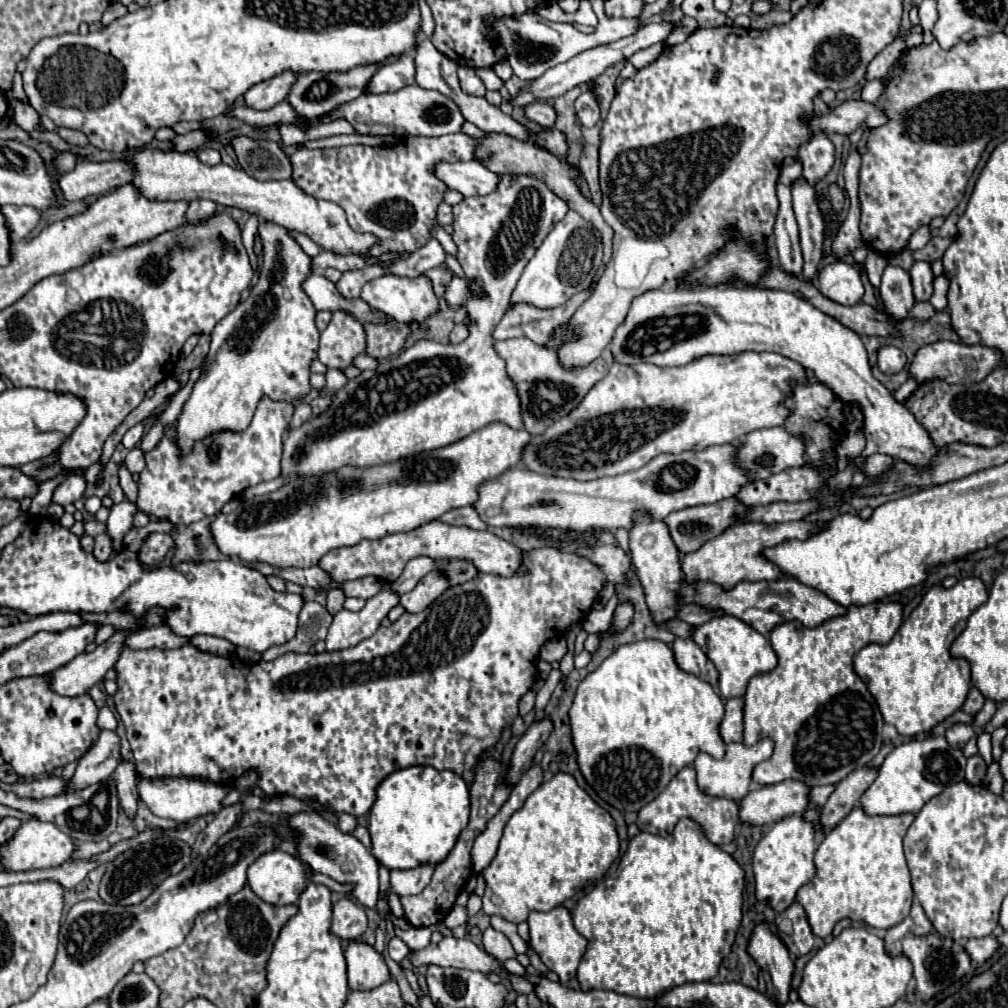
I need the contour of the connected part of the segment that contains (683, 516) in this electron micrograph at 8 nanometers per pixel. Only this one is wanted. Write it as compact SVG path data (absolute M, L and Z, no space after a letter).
M730 497L730 499L724 499L722 503L714 503L714 505L698 505L698 507L688 507L688 509L682 509L682 511L674 511L674 515L668 515L664 519L664 523L668 525L670 535L676 543L676 547L680 549L680 553L694 553L706 541L716 539L718 535L722 535L732 525L744 523L748 509L750 509L750 505L744 505L740 499Z

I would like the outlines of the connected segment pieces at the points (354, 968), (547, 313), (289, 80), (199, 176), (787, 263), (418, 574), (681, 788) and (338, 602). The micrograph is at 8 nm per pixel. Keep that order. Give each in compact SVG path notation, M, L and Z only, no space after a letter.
M354 941L344 951L346 965L348 965L348 985L350 989L370 991L390 979L390 971L382 959L374 951L374 947Z
M590 287L572 295L566 303L554 309L538 309L528 303L516 303L512 305L502 321L494 329L494 339L510 339L510 337L528 337L536 345L546 345L554 329L568 323L574 311L592 295Z
M284 71L268 81L262 81L246 91L244 103L252 109L270 109L270 107L286 101L296 79L298 79L296 71Z
M148 147L138 149L132 155L124 155L122 161L132 163L134 177L132 185L138 193L150 201L194 201L194 199L212 199L214 203L226 207L238 207L256 215L264 221L278 223L290 231L298 231L308 235L316 245L336 255L366 255L378 239L370 233L358 233L350 229L346 223L346 213L322 199L314 199L312 195L304 193L292 179L288 181L258 181L250 177L242 169L234 169L226 163L220 165L204 165L194 153L180 153L174 149L160 149Z
M778 183L778 199L780 199L780 211L774 225L774 245L778 251L778 263L784 271L792 275L800 275L804 259L802 259L802 249L800 249L798 223L792 211L790 187Z
M422 555L422 557L410 559L410 561L406 563L402 575L392 583L394 591L398 591L398 595L404 595L404 593L412 591L412 589L416 587L416 583L418 583L426 573L430 573L434 567L436 567L436 565L434 565L434 559L430 559L430 557L424 557L424 555Z
M692 765L684 767L678 771L678 775L670 781L670 785L654 799L650 801L648 805L644 805L640 811L638 811L638 829L640 831L646 831L646 833L654 833L654 835L660 835L660 837L666 837L672 833L674 825L682 819L682 817L690 817L694 821L698 821L706 833L706 837L714 843L714 845L724 845L724 843L732 843L734 841L734 833L736 833L736 827L740 825L740 807L738 807L738 801L734 799L726 799L726 797L710 797L706 793L702 793L698 789L698 783L696 783L696 769Z
M334 589L334 591L330 591L328 593L328 603L326 603L326 609L328 609L328 613L330 615L336 615L340 609L342 609L342 605L344 605L344 595L342 595L342 591L338 591L338 589Z

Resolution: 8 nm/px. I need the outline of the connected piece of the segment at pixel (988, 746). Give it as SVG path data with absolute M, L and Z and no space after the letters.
M982 731L982 733L978 735L978 751L980 751L980 755L986 759L986 763L992 761L992 743L990 743L990 733Z

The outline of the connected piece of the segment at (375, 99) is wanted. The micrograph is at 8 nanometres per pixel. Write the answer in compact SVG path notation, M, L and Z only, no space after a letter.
M408 85L394 93L364 93L358 99L344 103L342 107L332 109L326 113L326 123L336 119L350 119L352 127L360 135L446 135L446 133L458 133L464 117L458 111L458 107L446 99L444 95L438 95L438 91L426 91L418 85Z

